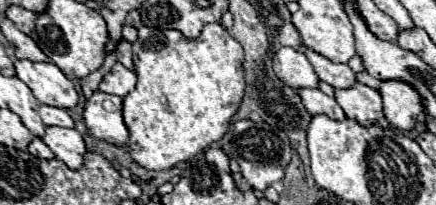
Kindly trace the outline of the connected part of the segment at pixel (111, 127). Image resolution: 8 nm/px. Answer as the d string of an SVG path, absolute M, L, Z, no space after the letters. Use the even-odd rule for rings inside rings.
M94 91L84 107L84 123L88 133L94 139L112 143L112 145L128 145L128 129L122 119L122 99L116 95L106 95L102 91Z

